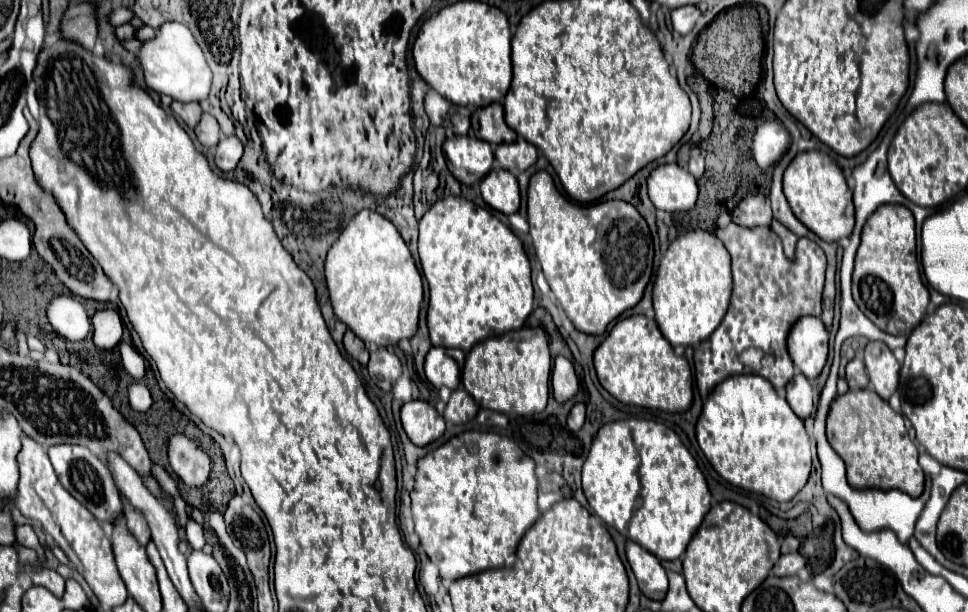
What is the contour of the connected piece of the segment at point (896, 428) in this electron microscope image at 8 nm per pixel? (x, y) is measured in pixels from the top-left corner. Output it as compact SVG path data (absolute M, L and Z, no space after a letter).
M872 388L846 392L832 402L826 422L826 436L836 454L844 460L852 488L896 488L912 498L918 498L924 492L924 472L918 464L918 448L908 436L904 416L894 412L890 404L882 400Z

